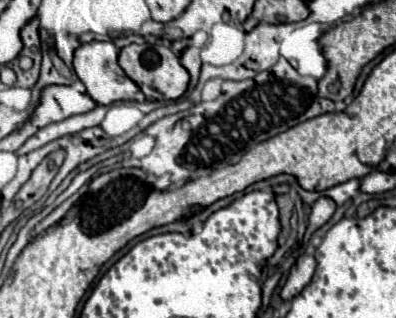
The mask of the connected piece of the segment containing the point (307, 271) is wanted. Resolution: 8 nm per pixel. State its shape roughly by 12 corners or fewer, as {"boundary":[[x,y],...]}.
{"boundary":[[303,252],[281,290],[283,300],[295,296],[311,282],[315,256]]}

